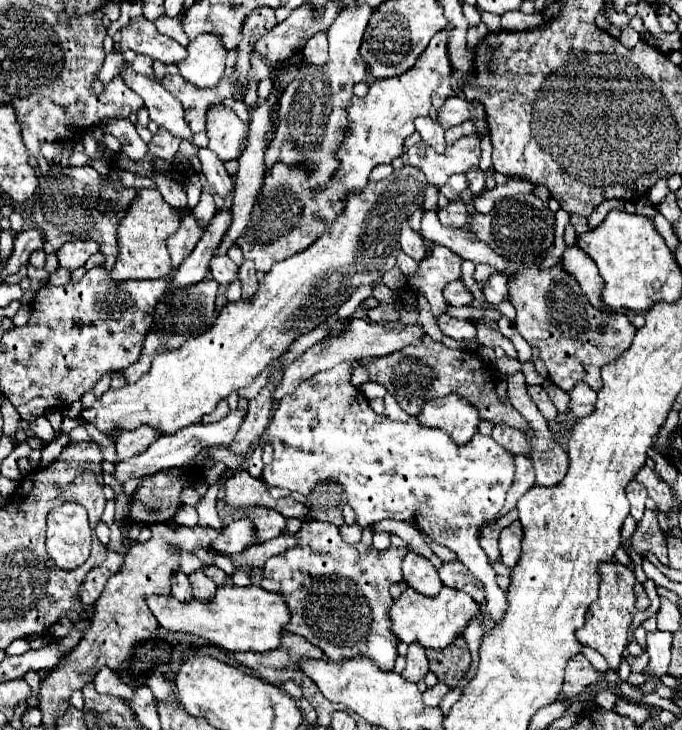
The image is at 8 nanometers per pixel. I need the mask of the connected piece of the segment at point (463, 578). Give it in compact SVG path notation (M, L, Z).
M458 560L456 562L444 562L440 568L438 568L438 574L440 574L440 580L446 584L446 586L452 586L456 590L462 590L466 592L468 596L472 596L476 602L484 602L484 590L480 588L480 580L476 580L468 568L464 568L464 564L460 564Z

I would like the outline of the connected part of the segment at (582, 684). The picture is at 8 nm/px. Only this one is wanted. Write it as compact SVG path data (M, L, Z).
M576 654L568 660L568 666L566 666L566 680L564 680L564 686L562 686L562 692L560 692L560 700L562 702L574 702L576 696L593 682L603 681L604 678L600 671L594 670L592 664L582 656L582 654Z

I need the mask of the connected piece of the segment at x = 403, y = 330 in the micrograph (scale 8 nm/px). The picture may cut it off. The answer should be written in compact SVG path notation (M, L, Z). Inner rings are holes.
M354 318L350 322L348 328L344 328L344 332L340 336L332 336L332 338L326 338L322 340L320 344L314 344L312 348L308 348L298 360L294 360L292 364L288 364L284 368L284 374L282 374L282 380L276 384L274 392L272 392L272 402L278 402L282 400L282 396L288 396L290 392L294 392L294 388L314 376L316 372L320 370L328 370L332 366L336 366L338 362L344 362L344 360L360 360L360 358L378 358L378 356L386 356L390 352L396 352L396 350L402 350L404 346L410 346L410 344L422 344L422 338L426 336L424 328L420 324L408 324L408 326L396 326L396 328L384 328L384 324L376 324L376 322L366 322L366 320L360 320L360 318Z

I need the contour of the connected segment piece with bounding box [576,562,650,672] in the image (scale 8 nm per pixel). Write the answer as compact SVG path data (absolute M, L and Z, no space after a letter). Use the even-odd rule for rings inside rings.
M620 562L600 564L598 574L600 574L598 598L590 604L586 612L586 624L576 632L576 638L580 644L598 650L608 662L610 670L618 672L622 652L628 644L628 630L630 630L632 618L650 606L650 598L646 596L642 584L634 578L634 572Z

